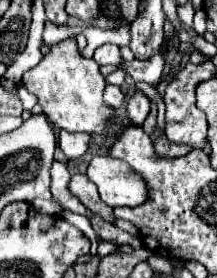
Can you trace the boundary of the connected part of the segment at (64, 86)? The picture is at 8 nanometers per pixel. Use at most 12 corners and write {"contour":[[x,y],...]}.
{"contour":[[75,38],[23,74],[57,130],[107,138],[105,78]]}

